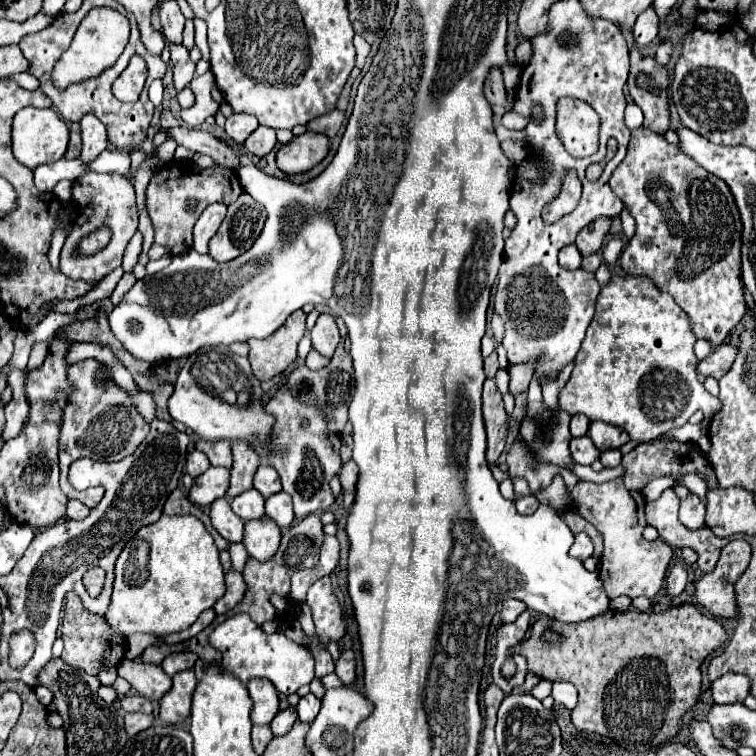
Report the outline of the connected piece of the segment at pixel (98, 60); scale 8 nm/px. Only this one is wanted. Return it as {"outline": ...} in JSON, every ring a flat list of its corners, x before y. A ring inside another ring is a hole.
{"outline":[[93,8,87,18,81,22,69,50,56,63,52,79,55,86,64,90,69,84,77,84,81,80,89,80,93,76,101,76,105,68,111,68,121,56,129,38,129,20,111,8]]}

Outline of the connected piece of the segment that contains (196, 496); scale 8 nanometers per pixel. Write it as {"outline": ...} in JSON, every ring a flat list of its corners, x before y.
{"outline":[[211,466,207,472,195,478,187,498,197,506,209,506,213,500,223,498,227,488,229,488,229,470]]}

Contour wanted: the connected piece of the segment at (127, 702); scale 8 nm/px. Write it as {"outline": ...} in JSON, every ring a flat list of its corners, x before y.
{"outline":[[123,696,121,698,121,708,125,712,145,712,145,714,151,714,151,702,143,696]]}

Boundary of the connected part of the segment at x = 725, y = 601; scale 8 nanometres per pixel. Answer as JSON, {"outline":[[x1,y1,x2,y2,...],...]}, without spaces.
{"outline":[[733,540,721,551,713,572,705,574,697,582,697,602,719,618,737,616,737,598,733,584,747,568,751,559,751,547,745,540]]}

